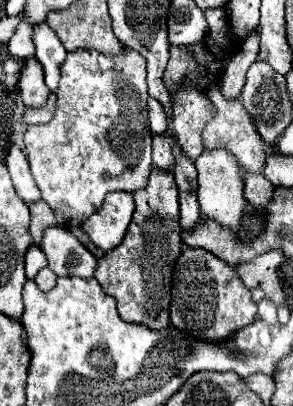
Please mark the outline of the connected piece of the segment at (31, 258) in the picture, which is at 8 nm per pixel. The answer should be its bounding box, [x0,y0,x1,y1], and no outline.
[26,246,48,278]

